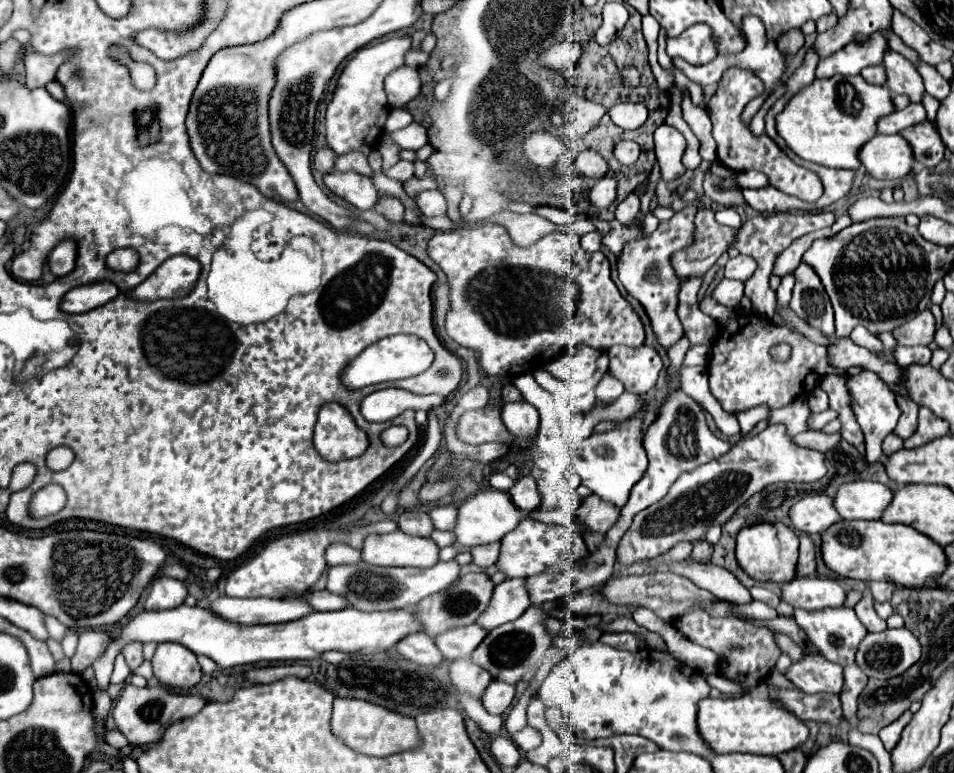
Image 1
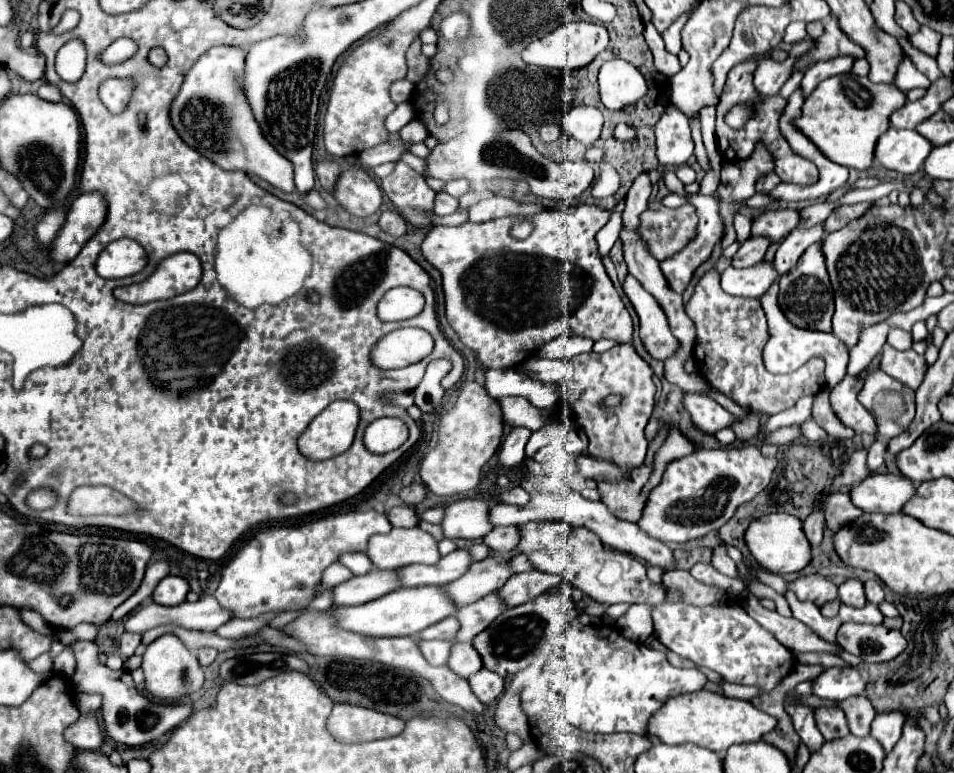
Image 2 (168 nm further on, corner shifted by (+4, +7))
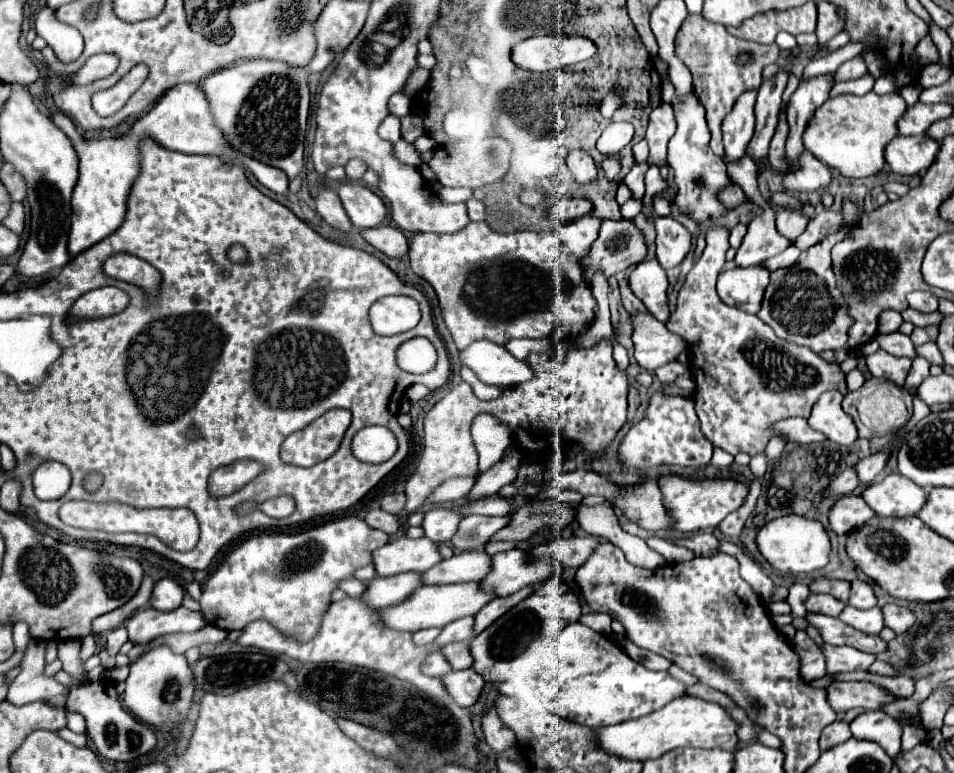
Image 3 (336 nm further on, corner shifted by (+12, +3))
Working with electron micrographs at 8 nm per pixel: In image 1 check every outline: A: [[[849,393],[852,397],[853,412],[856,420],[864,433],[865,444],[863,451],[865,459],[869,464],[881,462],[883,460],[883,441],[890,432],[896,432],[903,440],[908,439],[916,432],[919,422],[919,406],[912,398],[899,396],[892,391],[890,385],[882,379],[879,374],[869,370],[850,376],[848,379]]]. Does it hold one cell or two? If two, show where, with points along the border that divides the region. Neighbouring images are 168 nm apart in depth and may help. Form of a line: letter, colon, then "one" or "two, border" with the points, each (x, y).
A: two, border (898, 395), (896, 399), (900, 415), (893, 428), (894, 431)

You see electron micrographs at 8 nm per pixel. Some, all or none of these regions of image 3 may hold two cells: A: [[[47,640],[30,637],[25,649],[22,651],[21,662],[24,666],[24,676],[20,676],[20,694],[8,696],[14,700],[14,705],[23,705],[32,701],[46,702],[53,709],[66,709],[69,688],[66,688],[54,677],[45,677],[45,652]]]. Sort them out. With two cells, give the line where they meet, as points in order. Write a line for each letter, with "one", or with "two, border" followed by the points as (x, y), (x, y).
A: one

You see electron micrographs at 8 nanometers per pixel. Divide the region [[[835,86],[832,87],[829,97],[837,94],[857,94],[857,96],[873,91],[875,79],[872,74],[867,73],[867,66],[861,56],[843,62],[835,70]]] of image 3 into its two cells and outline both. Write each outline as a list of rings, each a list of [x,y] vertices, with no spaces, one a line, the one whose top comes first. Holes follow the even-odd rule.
[[[855,56],[847,62],[840,64],[840,67],[835,70],[834,79],[836,82],[854,80],[861,78],[866,73],[867,66],[864,63],[864,59],[861,56]]]
[[[866,73],[861,78],[848,80],[843,82],[836,82],[832,87],[829,97],[837,96],[837,94],[857,94],[857,96],[867,94],[873,91],[875,79],[872,74]]]

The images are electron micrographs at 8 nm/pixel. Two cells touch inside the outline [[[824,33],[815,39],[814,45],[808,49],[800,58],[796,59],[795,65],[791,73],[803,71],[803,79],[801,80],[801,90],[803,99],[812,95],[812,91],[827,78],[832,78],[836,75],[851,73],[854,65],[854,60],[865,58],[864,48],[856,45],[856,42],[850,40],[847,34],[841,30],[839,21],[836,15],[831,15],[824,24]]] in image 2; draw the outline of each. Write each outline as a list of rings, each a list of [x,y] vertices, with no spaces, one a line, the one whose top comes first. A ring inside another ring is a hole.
[[[831,15],[824,24],[824,33],[815,39],[814,45],[800,58],[796,59],[791,73],[805,71],[819,60],[829,60],[837,56],[852,56],[854,59],[865,58],[864,48],[856,45],[847,34],[841,30],[836,15]]]
[[[837,56],[829,60],[813,62],[808,69],[803,71],[803,79],[801,80],[803,99],[812,95],[812,91],[825,79],[851,73],[854,60],[852,56]]]

